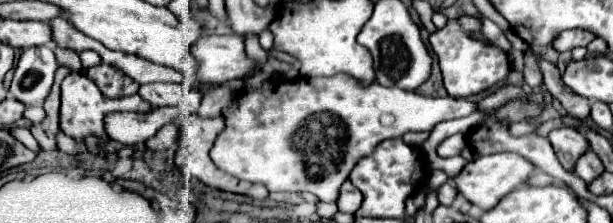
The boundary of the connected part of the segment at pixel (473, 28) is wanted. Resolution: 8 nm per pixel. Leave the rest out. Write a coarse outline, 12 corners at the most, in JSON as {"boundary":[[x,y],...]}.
{"boundary":[[482,16],[430,36],[448,94],[478,94],[508,78],[508,54],[472,38]]}

